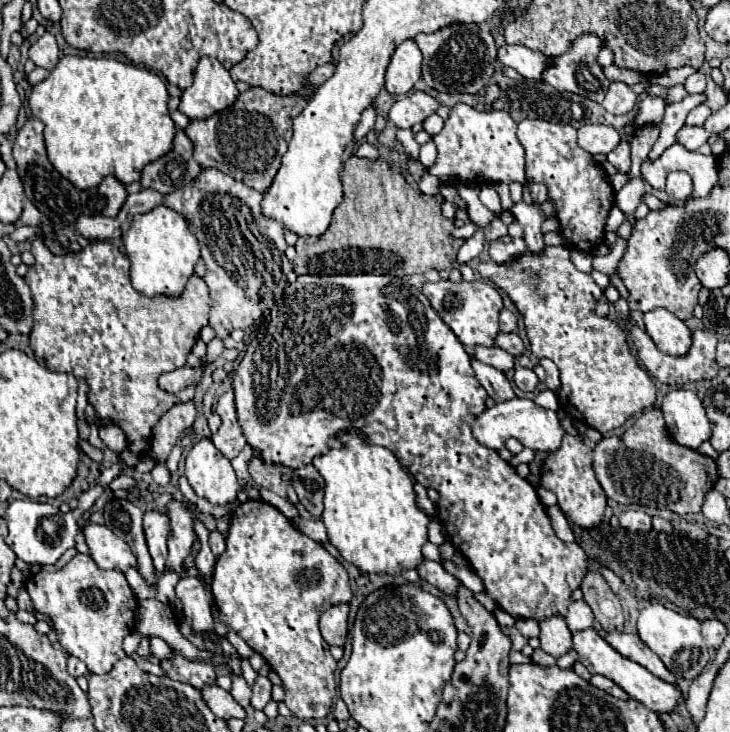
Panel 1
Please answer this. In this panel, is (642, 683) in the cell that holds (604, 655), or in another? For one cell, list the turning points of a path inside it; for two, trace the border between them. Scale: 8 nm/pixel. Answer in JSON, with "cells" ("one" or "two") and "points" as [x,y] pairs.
{"cells":"one","points":[[622,671]]}

